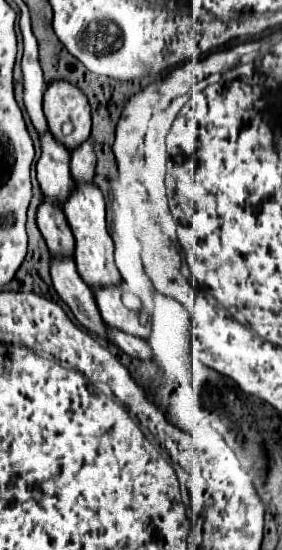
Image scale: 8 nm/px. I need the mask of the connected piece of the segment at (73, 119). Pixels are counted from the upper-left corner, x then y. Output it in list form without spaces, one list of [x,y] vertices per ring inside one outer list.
[[[54,81],[44,93],[44,115],[54,139],[74,151],[90,137],[90,105],[86,95],[66,83]]]

